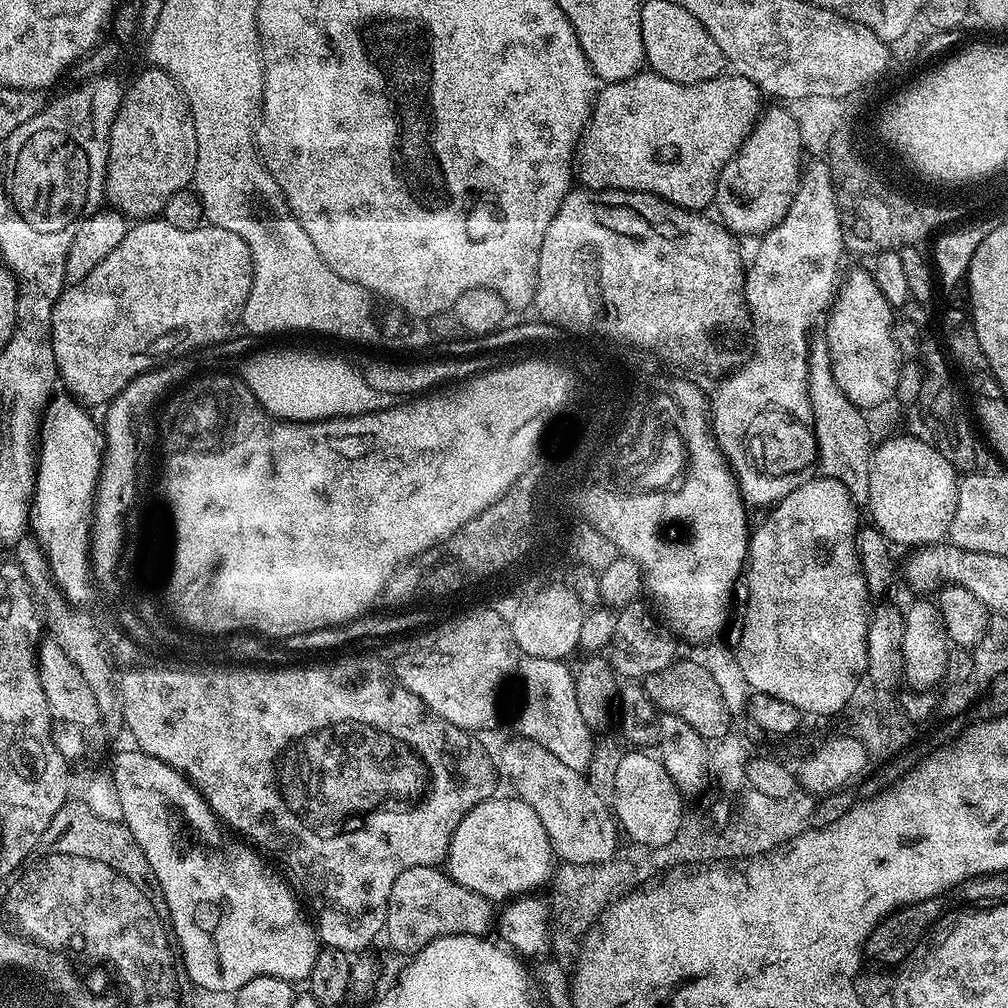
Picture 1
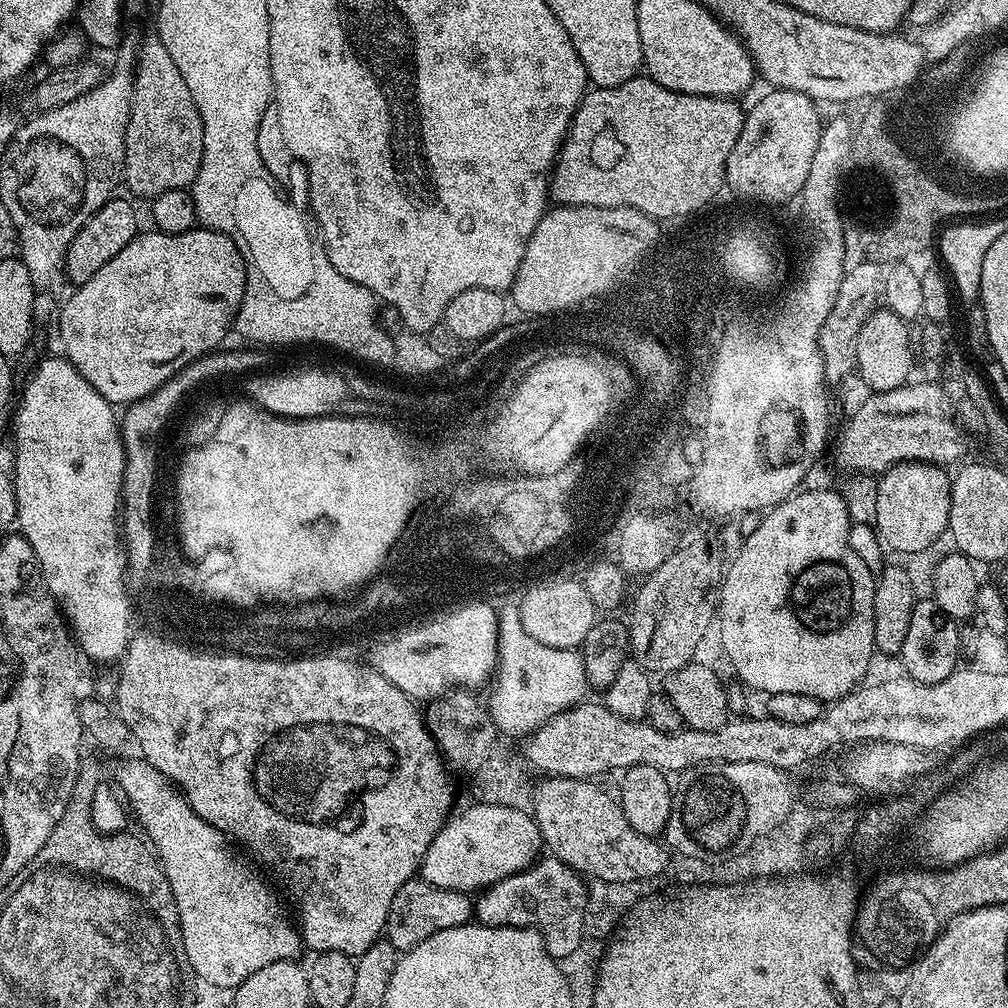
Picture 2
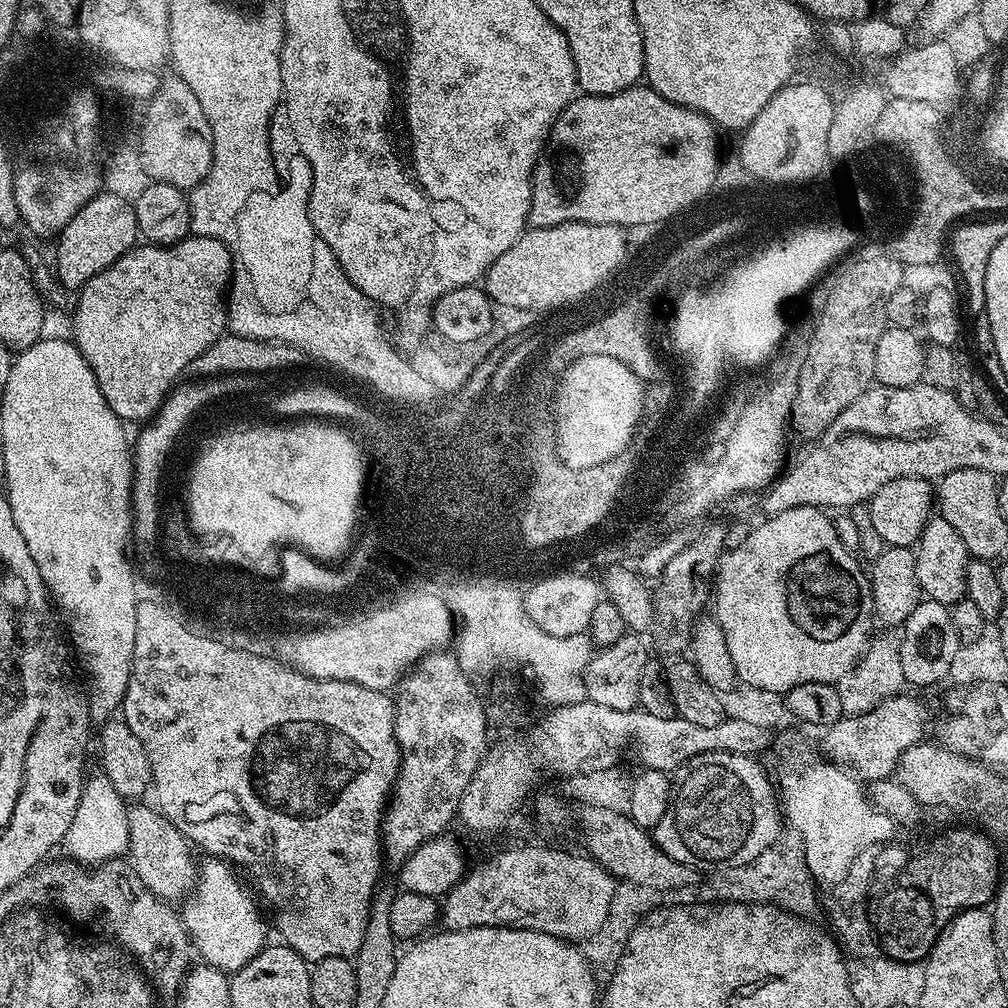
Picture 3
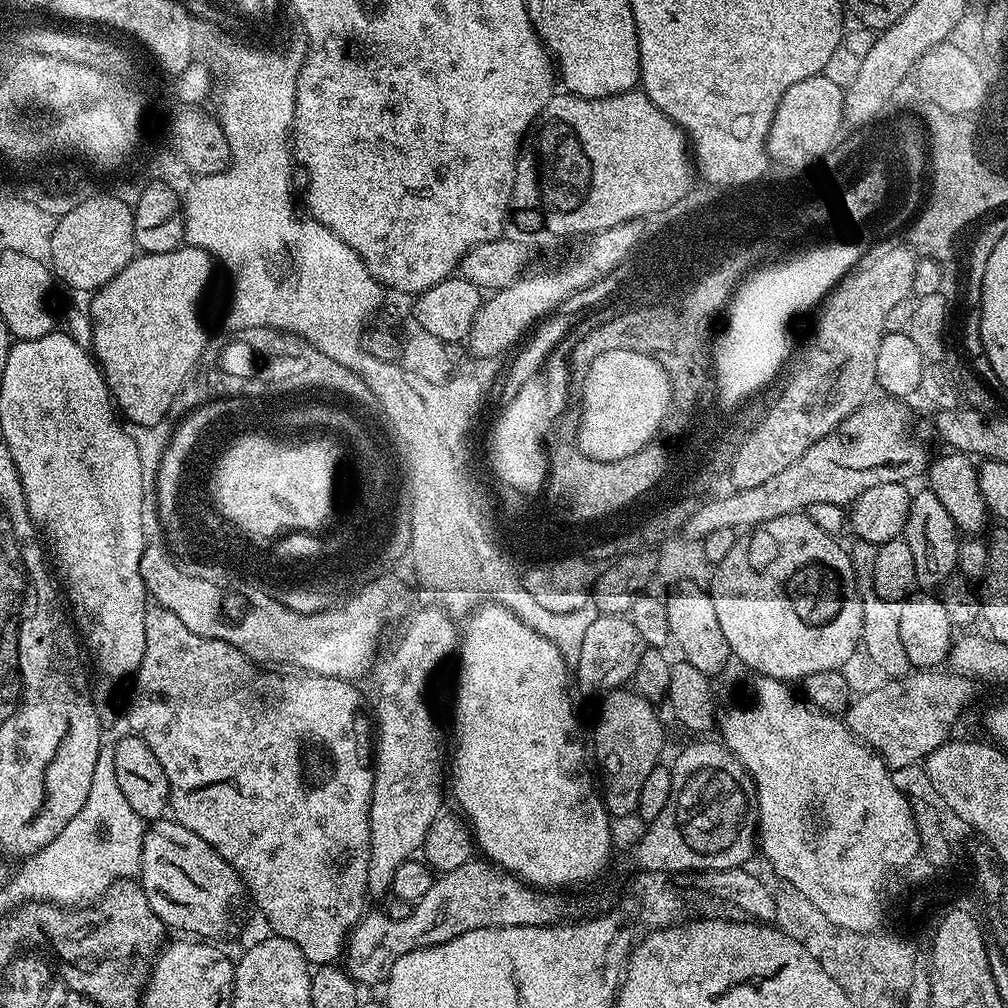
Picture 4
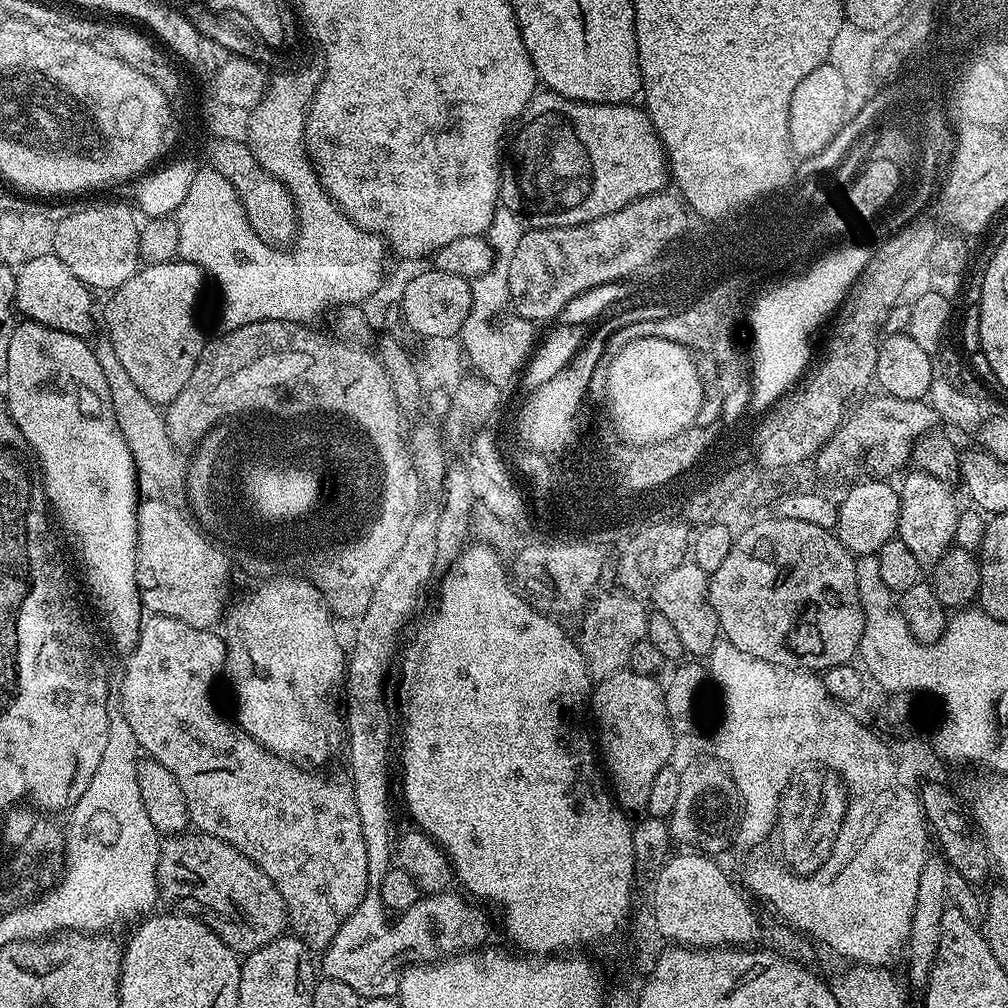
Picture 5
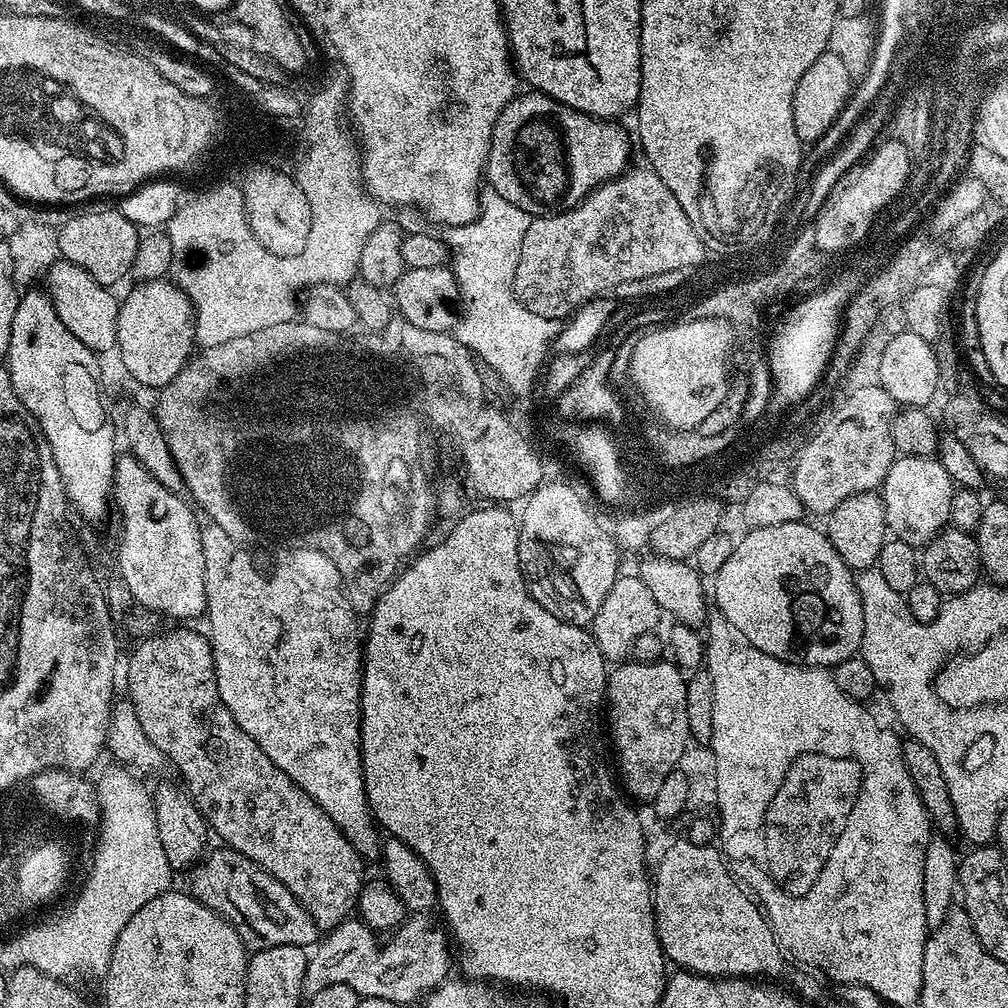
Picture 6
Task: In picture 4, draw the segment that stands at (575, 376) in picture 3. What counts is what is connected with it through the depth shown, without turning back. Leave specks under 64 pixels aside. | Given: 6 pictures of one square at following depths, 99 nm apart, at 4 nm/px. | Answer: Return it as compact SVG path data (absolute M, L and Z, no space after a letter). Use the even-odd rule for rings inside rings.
M608 352L593 360L586 368L588 377L584 380L584 402L582 416L584 418L583 443L584 448L592 452L592 456L628 456L641 449L644 440L648 440L654 430L662 422L666 414L668 393L664 381L664 371L656 368L652 360L634 358L632 352Z

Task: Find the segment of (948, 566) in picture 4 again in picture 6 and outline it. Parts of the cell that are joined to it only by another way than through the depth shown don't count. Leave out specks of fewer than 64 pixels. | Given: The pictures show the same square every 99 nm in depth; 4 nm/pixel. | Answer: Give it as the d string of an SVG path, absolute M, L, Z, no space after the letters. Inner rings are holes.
M902 456L890 466L882 485L888 531L895 539L920 550L950 524L954 485L936 456Z

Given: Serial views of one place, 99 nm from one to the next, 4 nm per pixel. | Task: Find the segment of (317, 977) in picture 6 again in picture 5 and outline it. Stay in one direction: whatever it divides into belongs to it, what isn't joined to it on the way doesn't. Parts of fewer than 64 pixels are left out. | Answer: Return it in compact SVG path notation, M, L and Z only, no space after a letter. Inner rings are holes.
M455 891L421 895L410 910L393 919L396 920L393 924L387 920L380 898L372 900L372 896L364 896L354 914L342 922L331 944L323 949L321 956L324 957L318 960L319 971L329 980L348 983L353 990L358 990L361 998L382 999L399 993L400 973L406 965L434 964L469 949L479 949L488 936L488 916L479 903L468 905L469 901Z

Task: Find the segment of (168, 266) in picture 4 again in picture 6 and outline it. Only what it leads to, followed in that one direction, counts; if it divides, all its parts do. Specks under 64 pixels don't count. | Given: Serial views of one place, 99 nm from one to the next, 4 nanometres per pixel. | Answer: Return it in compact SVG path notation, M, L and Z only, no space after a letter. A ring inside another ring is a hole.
M171 279L145 280L135 285L136 289L120 300L118 310L118 334L116 346L122 350L122 361L129 377L148 388L159 390L183 370L194 355L196 343L196 314L190 298Z

